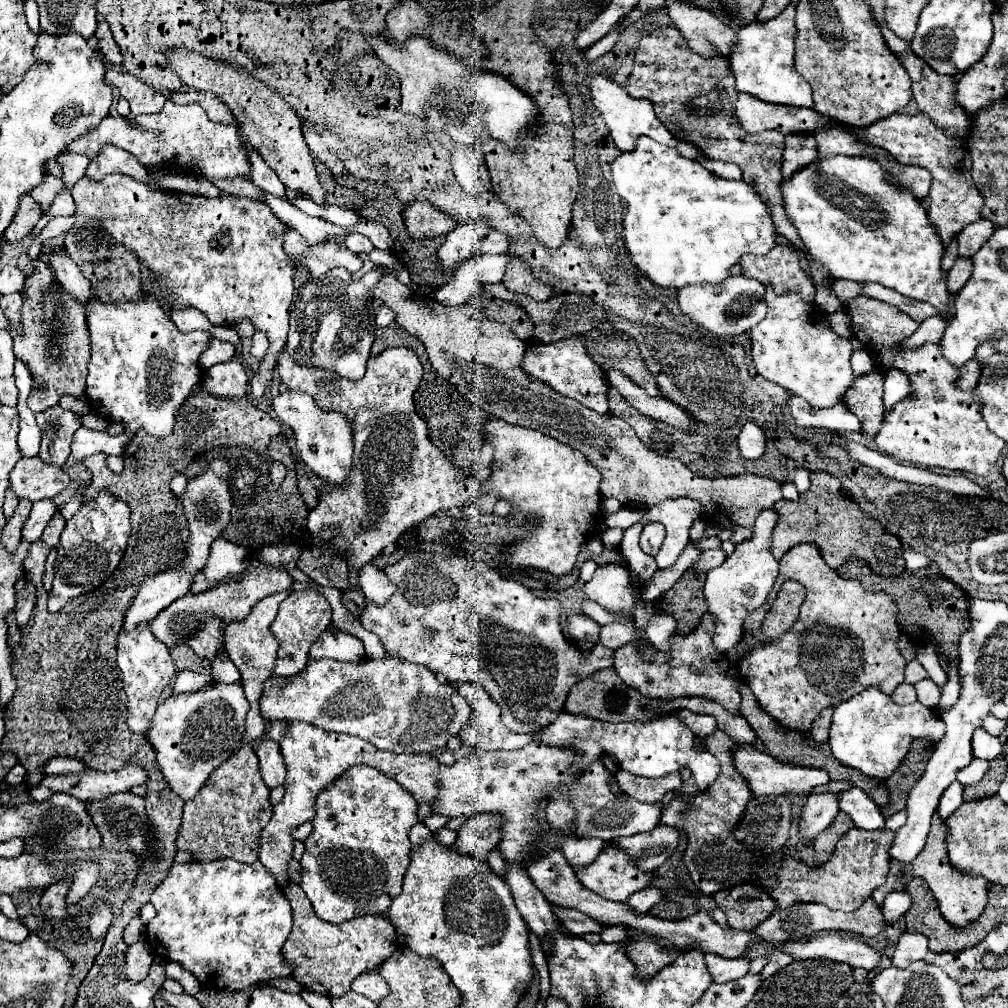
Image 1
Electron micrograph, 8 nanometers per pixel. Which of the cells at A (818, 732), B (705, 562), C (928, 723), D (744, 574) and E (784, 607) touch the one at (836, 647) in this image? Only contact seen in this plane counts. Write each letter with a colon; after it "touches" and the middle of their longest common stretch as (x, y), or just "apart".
A: touches (818, 715)
B: apart
C: touches (862, 691)
D: touches (763, 602)
E: touches (773, 601)

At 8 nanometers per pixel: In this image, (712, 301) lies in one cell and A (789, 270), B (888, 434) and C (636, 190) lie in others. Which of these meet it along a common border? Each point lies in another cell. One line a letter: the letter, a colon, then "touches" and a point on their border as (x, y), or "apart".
A: touches (753, 277)
B: apart
C: touches (704, 281)

